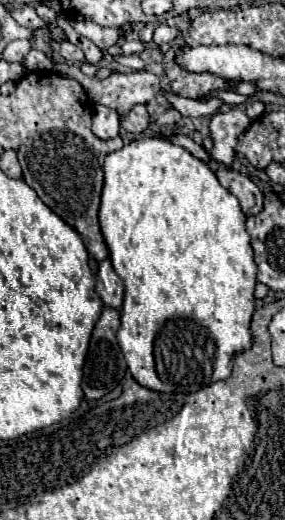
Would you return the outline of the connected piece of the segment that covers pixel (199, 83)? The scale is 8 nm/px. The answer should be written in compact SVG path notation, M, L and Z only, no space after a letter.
M169 48L165 50L165 74L171 80L171 90L179 96L185 98L201 98L203 94L211 92L211 90L225 90L229 86L229 82L225 82L225 78L213 78L213 74L189 74L185 70L181 70L179 66L173 66L173 62L169 62L169 58L173 58L173 54L177 54L179 48Z

